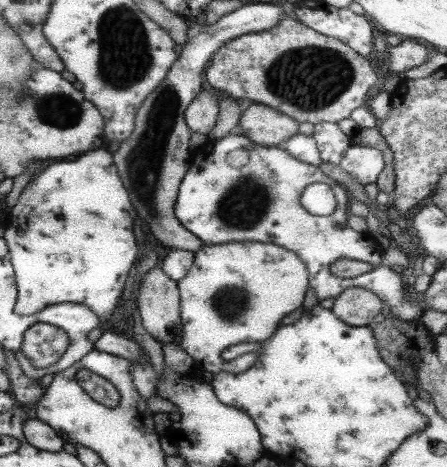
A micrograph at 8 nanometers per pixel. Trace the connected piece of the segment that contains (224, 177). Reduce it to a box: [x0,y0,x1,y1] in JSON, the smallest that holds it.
[174,131,424,322]

